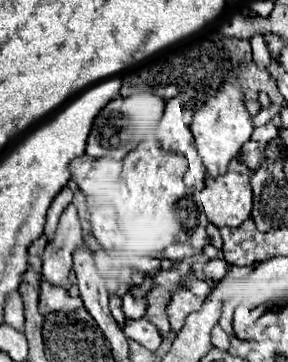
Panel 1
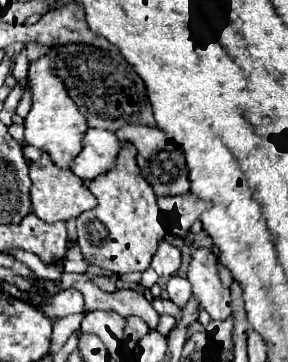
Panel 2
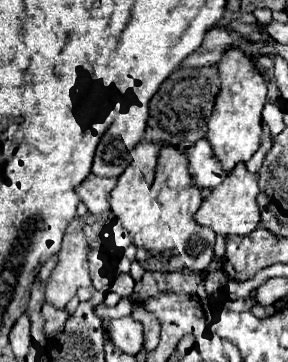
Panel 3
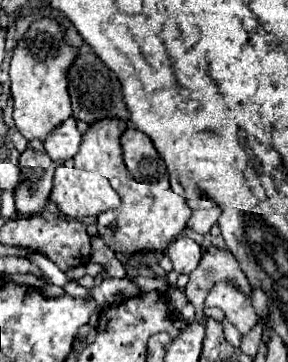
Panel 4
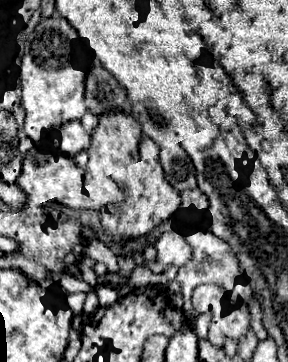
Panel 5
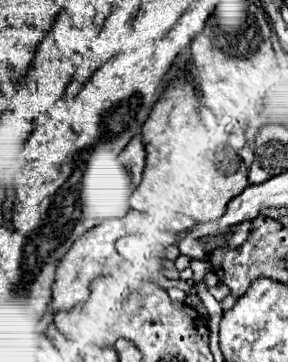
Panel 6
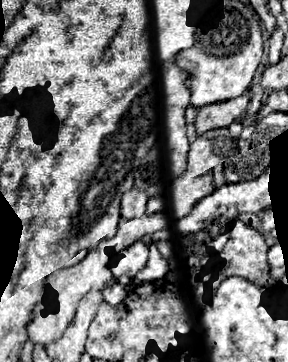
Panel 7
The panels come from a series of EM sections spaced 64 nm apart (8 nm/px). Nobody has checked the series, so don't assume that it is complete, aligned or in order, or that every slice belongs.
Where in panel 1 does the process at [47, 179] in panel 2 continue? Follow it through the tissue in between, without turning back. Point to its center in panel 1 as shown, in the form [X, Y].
[226, 201]

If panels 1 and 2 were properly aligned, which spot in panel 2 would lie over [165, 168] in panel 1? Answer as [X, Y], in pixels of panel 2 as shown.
[112, 198]

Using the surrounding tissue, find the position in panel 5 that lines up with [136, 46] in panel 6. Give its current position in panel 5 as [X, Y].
[144, 56]

